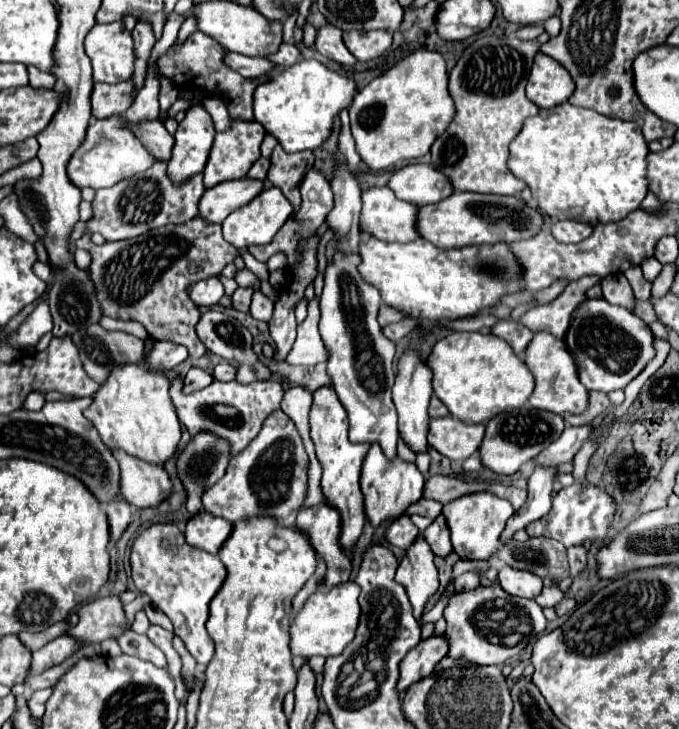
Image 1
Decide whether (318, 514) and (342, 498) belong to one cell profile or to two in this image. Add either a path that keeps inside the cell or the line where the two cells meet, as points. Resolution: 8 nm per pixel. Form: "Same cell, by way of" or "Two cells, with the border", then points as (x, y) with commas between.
Two cells, with the border (321, 497), (330, 501), (332, 506), (335, 506), (335, 509), (338, 509), (341, 514), (341, 542), (343, 546)

